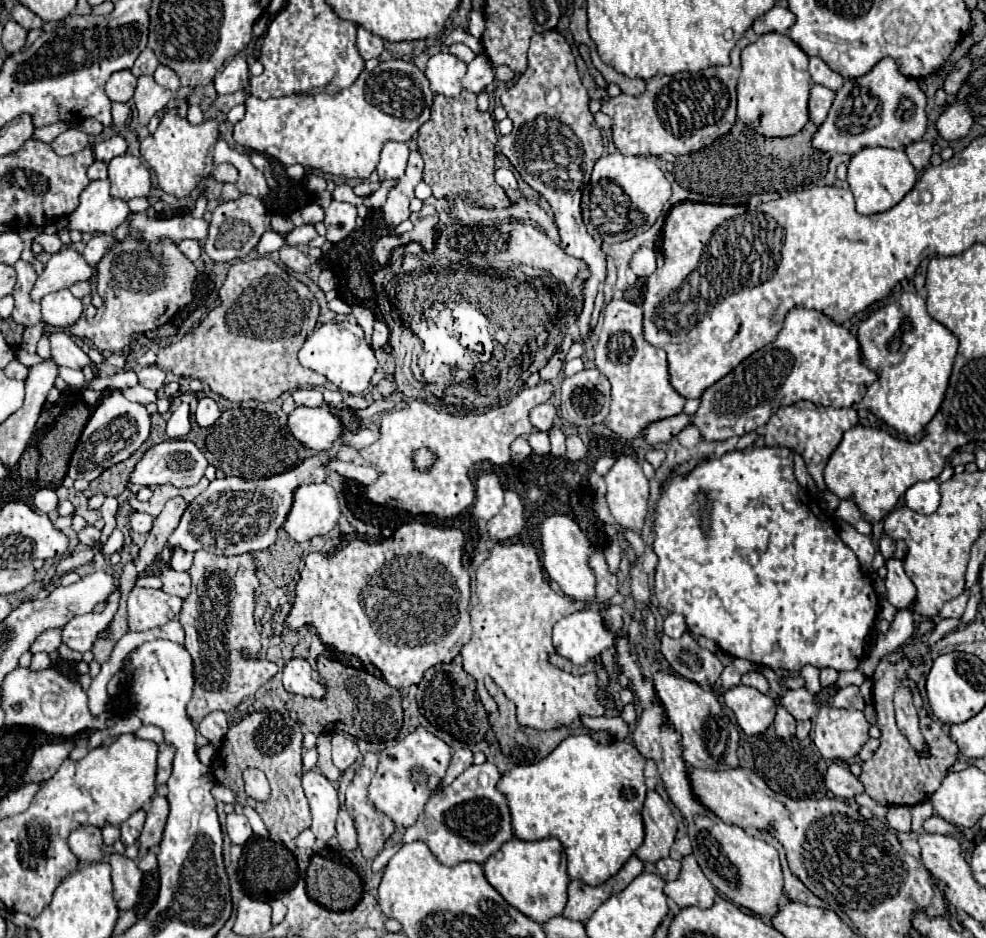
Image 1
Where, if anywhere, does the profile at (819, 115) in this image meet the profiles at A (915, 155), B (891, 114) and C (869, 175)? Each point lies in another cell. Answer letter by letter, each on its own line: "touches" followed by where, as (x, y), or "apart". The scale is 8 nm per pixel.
A: apart
B: touches (828, 110)
C: apart

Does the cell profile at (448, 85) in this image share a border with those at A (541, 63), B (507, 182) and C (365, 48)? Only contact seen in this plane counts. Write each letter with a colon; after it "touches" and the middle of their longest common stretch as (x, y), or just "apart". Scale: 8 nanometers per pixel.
A: apart
B: apart
C: apart

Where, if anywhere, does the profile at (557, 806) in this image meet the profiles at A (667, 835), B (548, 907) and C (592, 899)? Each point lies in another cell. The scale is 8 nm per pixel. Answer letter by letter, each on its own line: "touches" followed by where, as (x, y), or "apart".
A: touches (643, 824)
B: touches (547, 837)
C: touches (587, 883)

